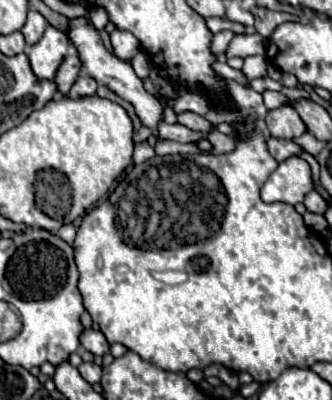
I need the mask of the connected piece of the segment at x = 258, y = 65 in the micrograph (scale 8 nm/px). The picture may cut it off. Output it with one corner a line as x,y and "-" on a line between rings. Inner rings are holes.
248,56
244,60
242,72
248,78
258,78
260,74
268,74
268,66
270,66
270,60
266,56

